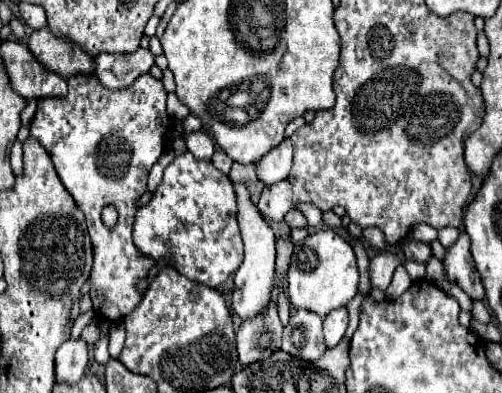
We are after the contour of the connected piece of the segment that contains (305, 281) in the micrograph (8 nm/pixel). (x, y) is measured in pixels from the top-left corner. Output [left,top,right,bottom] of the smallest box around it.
[287,230,359,318]

